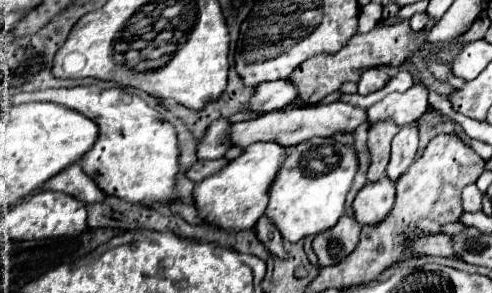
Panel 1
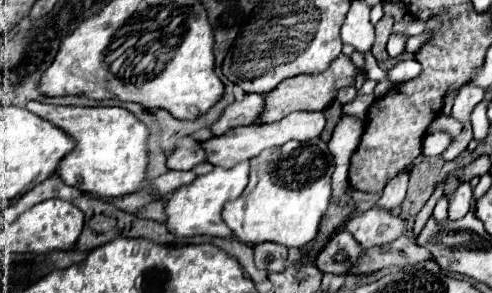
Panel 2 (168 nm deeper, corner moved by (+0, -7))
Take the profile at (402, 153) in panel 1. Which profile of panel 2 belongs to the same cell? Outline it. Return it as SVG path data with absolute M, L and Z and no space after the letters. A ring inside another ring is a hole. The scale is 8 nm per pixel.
M400 172L400 176L396 176L390 184L386 184L380 200L378 200L378 208L382 210L396 210L406 196L406 186L408 186L408 172Z

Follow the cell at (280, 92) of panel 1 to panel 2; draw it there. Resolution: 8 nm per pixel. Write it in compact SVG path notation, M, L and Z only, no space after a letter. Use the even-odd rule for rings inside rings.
M246 94L244 100L232 102L230 106L226 106L222 116L210 126L210 132L214 136L222 136L224 132L228 132L228 130L232 130L236 126L252 124L260 116L262 110L264 110L264 96Z

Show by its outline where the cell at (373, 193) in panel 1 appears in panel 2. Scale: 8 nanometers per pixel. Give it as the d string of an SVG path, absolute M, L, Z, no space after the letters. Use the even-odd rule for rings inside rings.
M372 208L364 212L362 216L356 216L346 224L346 230L354 236L354 240L366 250L372 246L382 246L398 236L404 236L406 222L402 222L392 212L384 212L378 208Z

